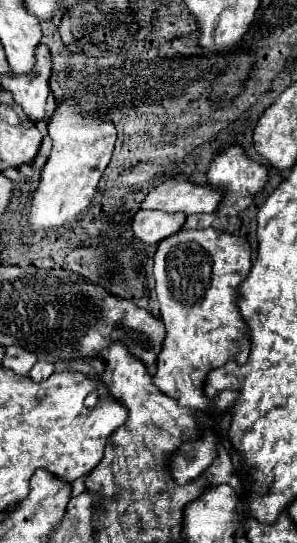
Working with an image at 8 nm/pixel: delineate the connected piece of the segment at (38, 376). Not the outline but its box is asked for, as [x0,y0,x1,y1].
[29,362,53,382]

